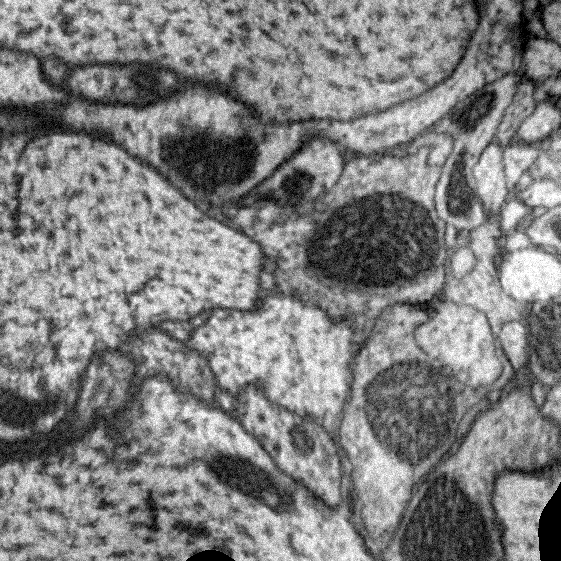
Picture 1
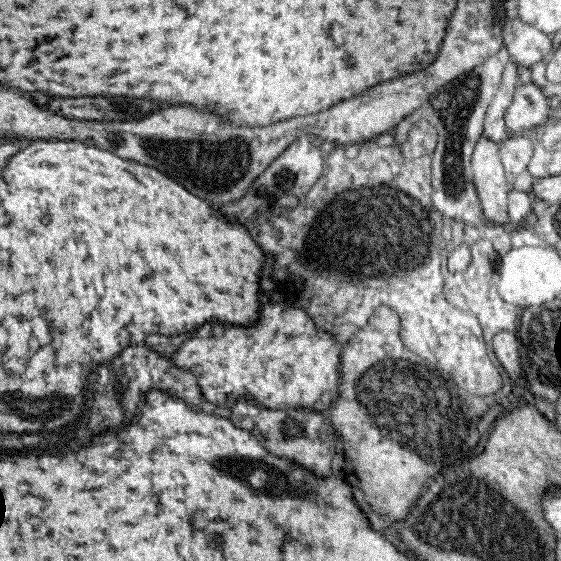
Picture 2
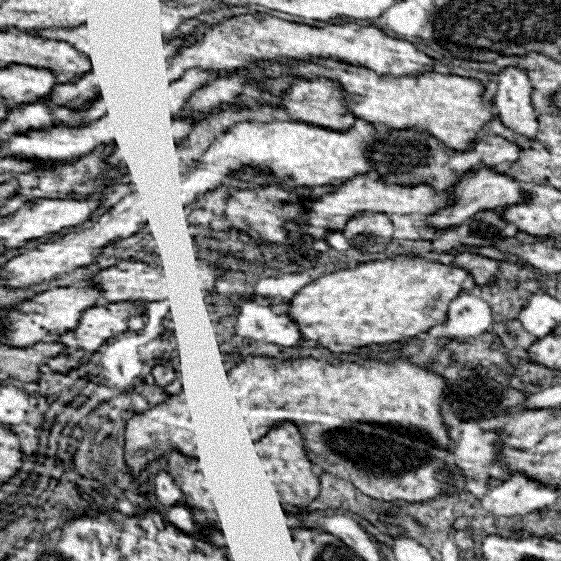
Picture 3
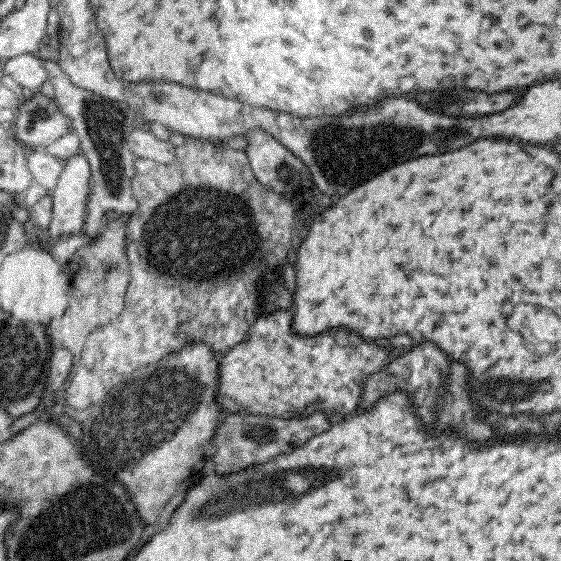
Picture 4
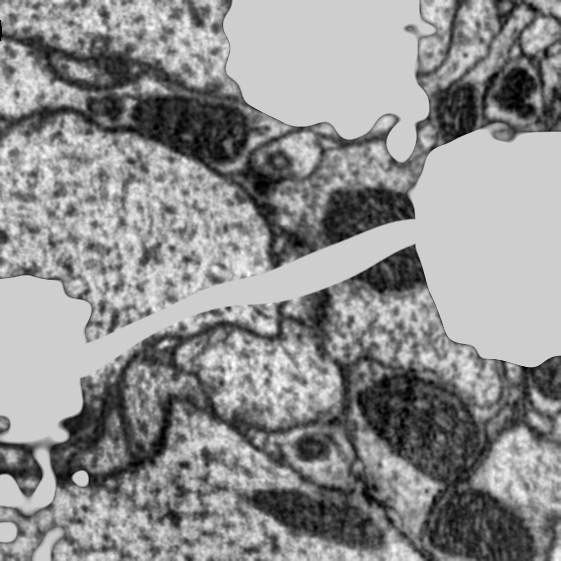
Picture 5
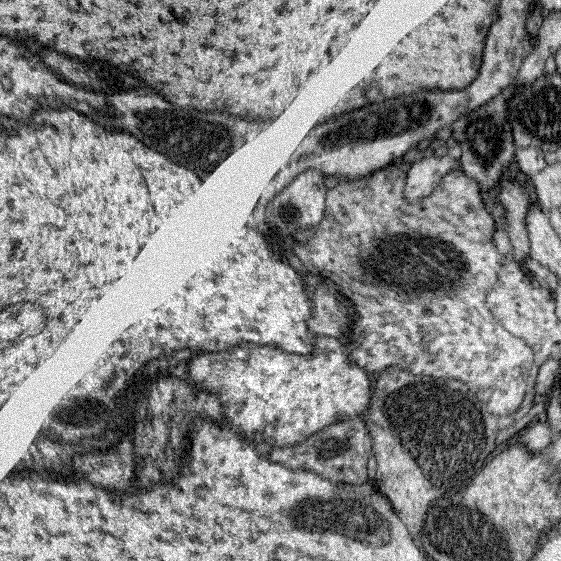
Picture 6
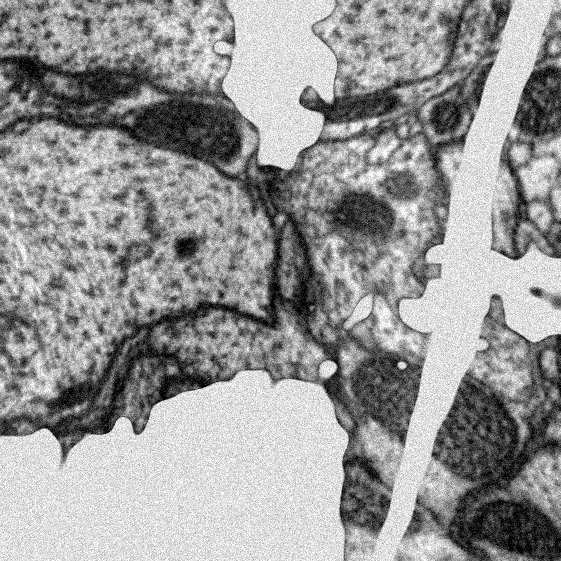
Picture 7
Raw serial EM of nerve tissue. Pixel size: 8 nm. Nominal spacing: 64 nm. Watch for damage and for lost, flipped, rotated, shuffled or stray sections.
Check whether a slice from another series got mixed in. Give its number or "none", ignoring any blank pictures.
3

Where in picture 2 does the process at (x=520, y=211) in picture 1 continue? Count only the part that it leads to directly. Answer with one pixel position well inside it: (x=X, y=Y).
(x=520, y=204)

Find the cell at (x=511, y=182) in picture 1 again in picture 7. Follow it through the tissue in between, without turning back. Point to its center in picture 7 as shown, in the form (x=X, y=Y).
(x=537, y=179)

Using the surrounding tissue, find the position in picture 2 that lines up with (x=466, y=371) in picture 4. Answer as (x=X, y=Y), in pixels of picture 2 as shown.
(x=94, y=383)

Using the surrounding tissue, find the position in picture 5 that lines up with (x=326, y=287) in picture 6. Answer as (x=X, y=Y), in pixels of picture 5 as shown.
(x=302, y=239)

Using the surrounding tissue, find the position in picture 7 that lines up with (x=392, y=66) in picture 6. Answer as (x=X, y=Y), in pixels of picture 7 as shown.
(x=370, y=69)

